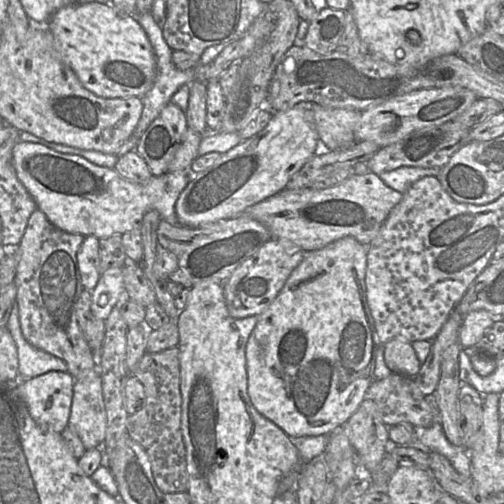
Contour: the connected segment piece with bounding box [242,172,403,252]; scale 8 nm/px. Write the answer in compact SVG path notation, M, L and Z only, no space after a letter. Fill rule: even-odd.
M369 172L354 174L341 184L326 189L284 189L242 214L263 223L273 238L287 239L305 252L312 252L347 236L368 246L402 197L402 193L387 186L379 175Z

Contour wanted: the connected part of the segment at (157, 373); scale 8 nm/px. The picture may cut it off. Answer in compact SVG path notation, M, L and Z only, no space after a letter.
M177 347L158 353L145 353L131 370L144 386L145 404L127 418L126 431L147 452L156 485L164 493L186 492L188 472L186 449L181 430L180 350Z

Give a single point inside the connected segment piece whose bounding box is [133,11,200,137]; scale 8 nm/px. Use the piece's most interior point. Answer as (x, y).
(169, 79)

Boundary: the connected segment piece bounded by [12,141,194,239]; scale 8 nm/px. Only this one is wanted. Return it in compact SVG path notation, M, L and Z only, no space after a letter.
M27 141L16 143L12 163L17 178L52 225L67 233L81 234L84 237L93 235L98 239L139 231L144 215L150 210L157 210L161 219L172 226L182 225L176 215L175 204L191 180L191 173L194 173L190 169L184 169L153 176L147 183L137 184L122 178L114 168L98 166L81 156L60 153L42 144Z

